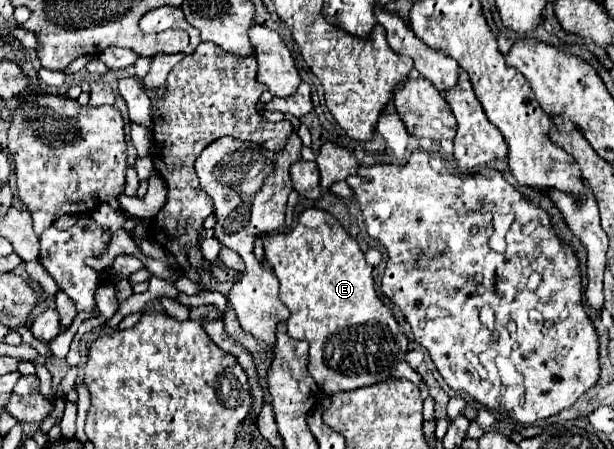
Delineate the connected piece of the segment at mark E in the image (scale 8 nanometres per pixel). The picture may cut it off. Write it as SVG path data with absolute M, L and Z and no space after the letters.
M306 208L298 216L298 224L286 232L272 232L264 238L266 260L280 280L280 300L288 306L288 334L296 340L306 340L310 344L310 374L316 384L326 392L356 390L388 378L406 378L414 384L422 384L418 372L414 372L404 360L408 350L408 340L400 332L398 322L390 308L382 304L374 290L372 266L366 264L364 252L358 242L344 232L338 220L318 208Z

